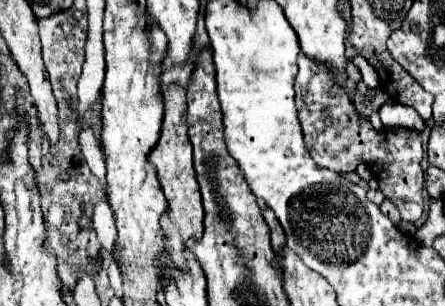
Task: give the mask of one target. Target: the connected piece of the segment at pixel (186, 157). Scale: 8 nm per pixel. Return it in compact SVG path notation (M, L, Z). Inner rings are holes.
M169 84L163 90L163 98L165 98L163 128L161 128L159 142L151 152L151 162L157 168L157 178L167 200L167 212L165 216L161 216L161 228L165 232L165 248L169 250L175 266L183 270L185 268L183 248L187 240L199 238L203 234L203 204L201 204L199 184L195 180L195 170L193 170L193 146L187 136L185 88L179 84Z

